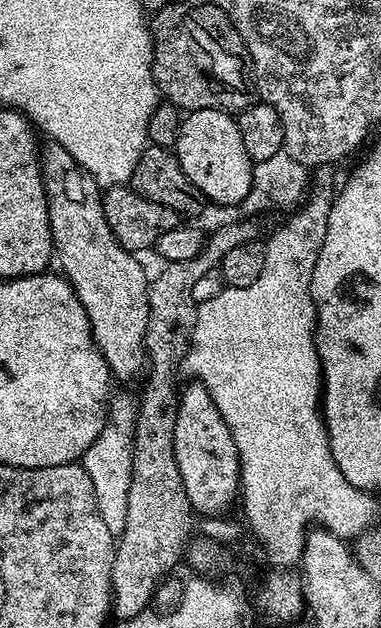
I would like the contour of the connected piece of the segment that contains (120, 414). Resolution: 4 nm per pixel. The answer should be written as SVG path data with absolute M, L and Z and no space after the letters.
M123 396L110 401L107 424L99 437L85 450L81 461L83 469L89 474L89 482L93 482L93 494L97 502L97 510L105 521L105 526L113 534L125 530L125 514L129 514L129 482L131 481L131 434L135 426L134 403L127 404Z

